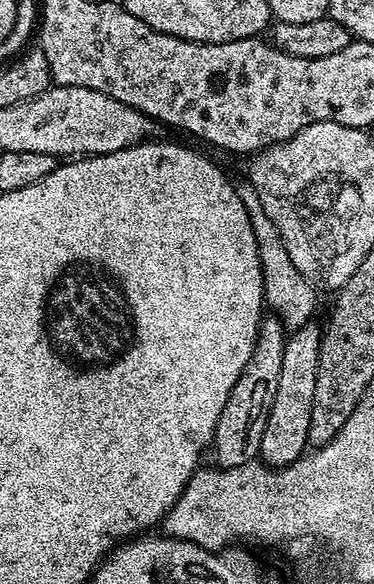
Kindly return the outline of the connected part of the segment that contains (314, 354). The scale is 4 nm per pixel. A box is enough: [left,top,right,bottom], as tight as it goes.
[260,322,321,468]

